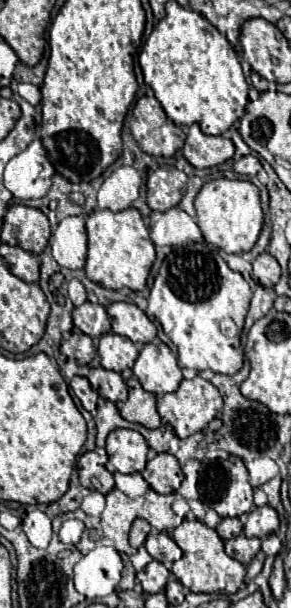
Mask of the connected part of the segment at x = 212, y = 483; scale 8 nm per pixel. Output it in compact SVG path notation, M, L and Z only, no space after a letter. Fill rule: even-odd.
M230 456L226 460L218 458L214 462L204 462L200 472L198 472L198 494L200 494L202 504L216 510L224 518L232 518L232 516L240 516L240 514L250 512L254 508L252 492L254 490L252 490L250 482L248 482L246 466L236 456Z

